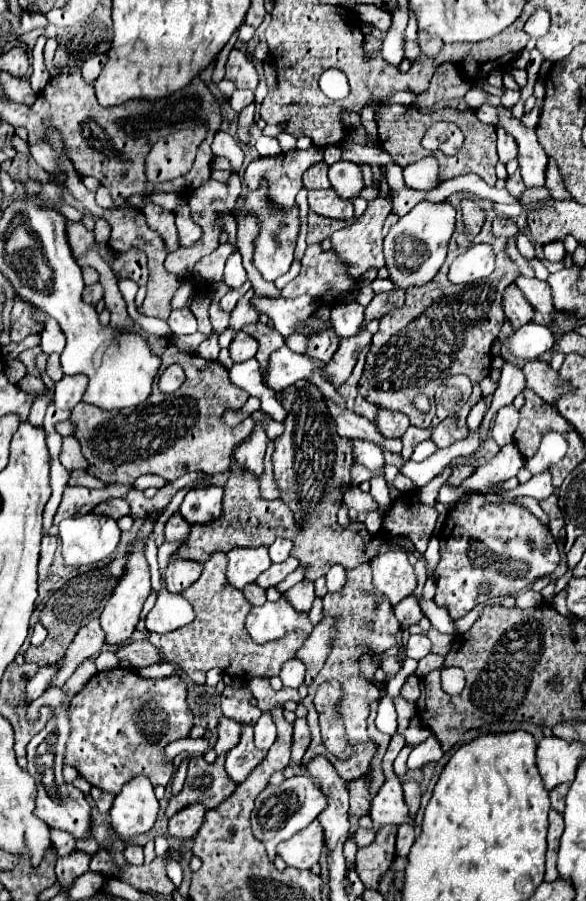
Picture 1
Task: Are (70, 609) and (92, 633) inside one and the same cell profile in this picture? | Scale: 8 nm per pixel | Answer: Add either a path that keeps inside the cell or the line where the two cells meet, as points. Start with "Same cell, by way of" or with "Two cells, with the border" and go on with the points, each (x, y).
Two cells, with the border (64, 658), (70, 643), (78, 634), (78, 631), (92, 619), (99, 619)

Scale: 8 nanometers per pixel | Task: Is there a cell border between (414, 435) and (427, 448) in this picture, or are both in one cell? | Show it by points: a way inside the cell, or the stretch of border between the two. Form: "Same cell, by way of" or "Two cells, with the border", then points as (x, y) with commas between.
Two cells, with the border (411, 460), (411, 456), (413, 455), (414, 449), (420, 443), (430, 440)

